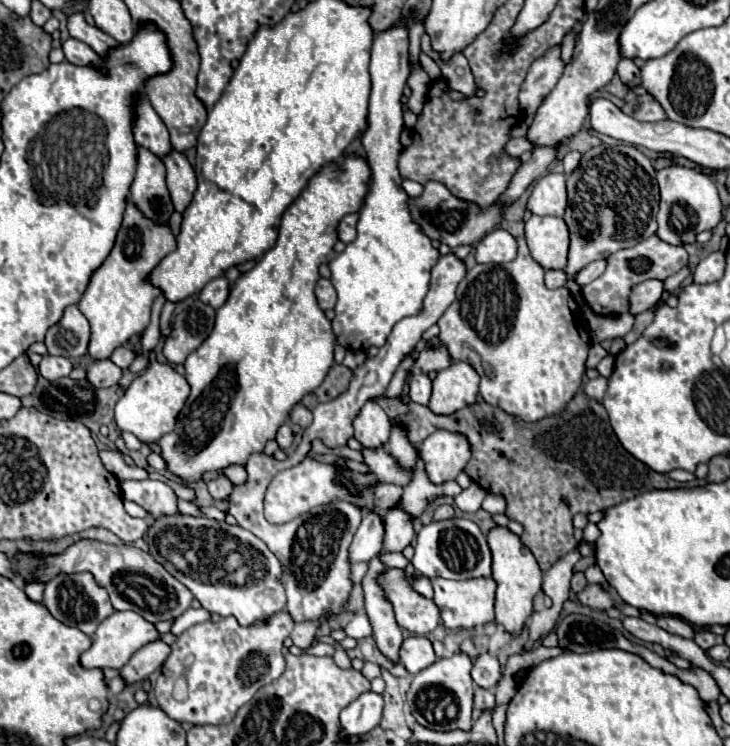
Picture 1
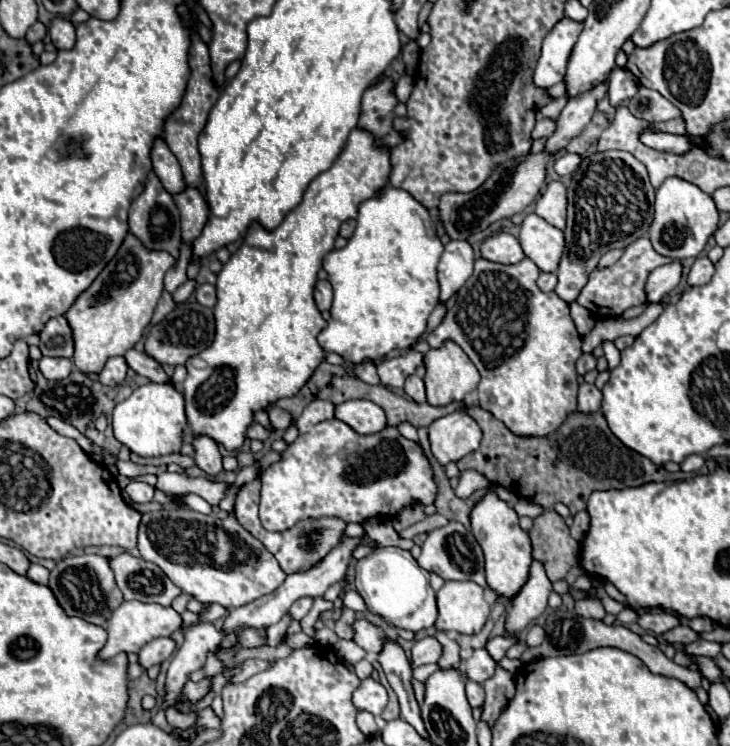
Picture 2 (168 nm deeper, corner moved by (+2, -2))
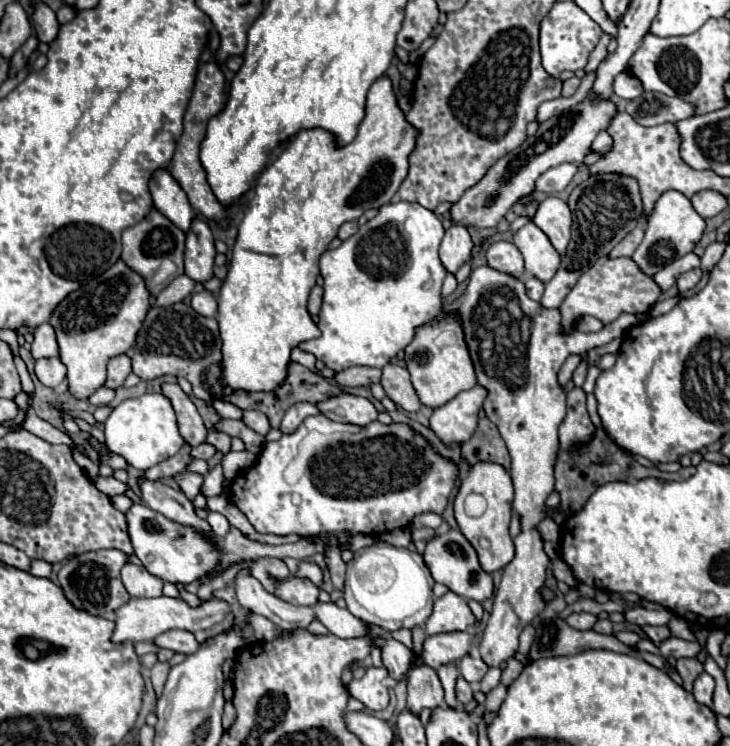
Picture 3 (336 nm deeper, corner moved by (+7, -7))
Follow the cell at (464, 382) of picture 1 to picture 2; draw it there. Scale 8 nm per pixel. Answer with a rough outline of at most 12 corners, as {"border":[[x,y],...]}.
{"border":[[452,340],[424,354],[432,406],[462,402],[480,382]]}

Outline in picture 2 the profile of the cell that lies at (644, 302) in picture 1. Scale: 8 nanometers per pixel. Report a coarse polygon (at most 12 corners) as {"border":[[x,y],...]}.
{"border":[[678,260],[658,266],[646,282],[648,302],[660,302],[682,278]]}

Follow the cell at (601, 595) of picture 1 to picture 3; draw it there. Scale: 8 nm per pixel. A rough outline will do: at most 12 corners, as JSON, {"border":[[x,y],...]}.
{"border":[[571,613],[565,621],[585,631],[595,625],[591,613]]}

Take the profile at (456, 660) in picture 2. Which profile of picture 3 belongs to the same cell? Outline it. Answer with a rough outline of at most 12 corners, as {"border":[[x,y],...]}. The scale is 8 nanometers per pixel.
{"border":[[455,663],[441,665],[437,677],[445,689],[445,703],[459,707],[455,683],[459,677]]}

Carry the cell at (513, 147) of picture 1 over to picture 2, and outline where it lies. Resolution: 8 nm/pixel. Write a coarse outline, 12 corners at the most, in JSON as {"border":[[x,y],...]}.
{"border":[[542,118],[532,130],[532,138],[552,136],[556,120]]}

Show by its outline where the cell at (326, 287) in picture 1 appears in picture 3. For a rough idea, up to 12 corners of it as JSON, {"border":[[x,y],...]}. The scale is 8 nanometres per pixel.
{"border":[[315,285],[309,295],[311,317],[319,315],[323,287]]}

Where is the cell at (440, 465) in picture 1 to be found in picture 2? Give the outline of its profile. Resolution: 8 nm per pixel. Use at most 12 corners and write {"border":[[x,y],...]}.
{"border":[[458,408],[430,424],[432,454],[456,462],[480,446],[482,430]]}

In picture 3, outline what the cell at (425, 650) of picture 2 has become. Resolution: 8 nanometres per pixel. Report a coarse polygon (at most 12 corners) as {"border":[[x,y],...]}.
{"border":[[461,631],[431,635],[419,659],[437,669],[469,653],[473,635]]}

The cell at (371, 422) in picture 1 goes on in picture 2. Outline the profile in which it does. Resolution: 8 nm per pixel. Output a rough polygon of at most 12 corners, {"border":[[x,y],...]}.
{"border":[[346,400],[334,416],[358,430],[386,428],[384,410],[370,400]]}

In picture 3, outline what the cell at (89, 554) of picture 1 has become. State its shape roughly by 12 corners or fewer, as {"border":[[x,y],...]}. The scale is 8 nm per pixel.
{"border":[[125,563],[121,581],[131,597],[161,597],[163,583],[145,567]]}

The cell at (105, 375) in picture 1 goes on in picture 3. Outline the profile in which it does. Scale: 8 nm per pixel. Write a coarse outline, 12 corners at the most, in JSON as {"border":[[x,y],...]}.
{"border":[[113,357],[107,365],[105,387],[119,389],[129,373],[131,359]]}

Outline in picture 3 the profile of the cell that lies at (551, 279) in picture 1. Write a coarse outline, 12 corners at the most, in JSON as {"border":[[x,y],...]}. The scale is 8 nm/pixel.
{"border":[[523,275],[527,295],[539,301],[545,289],[543,281]]}

